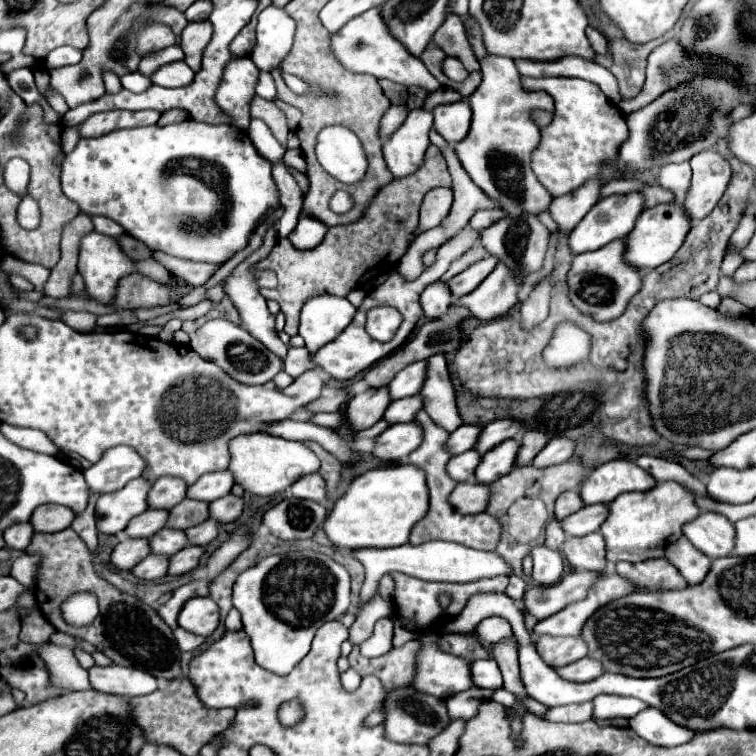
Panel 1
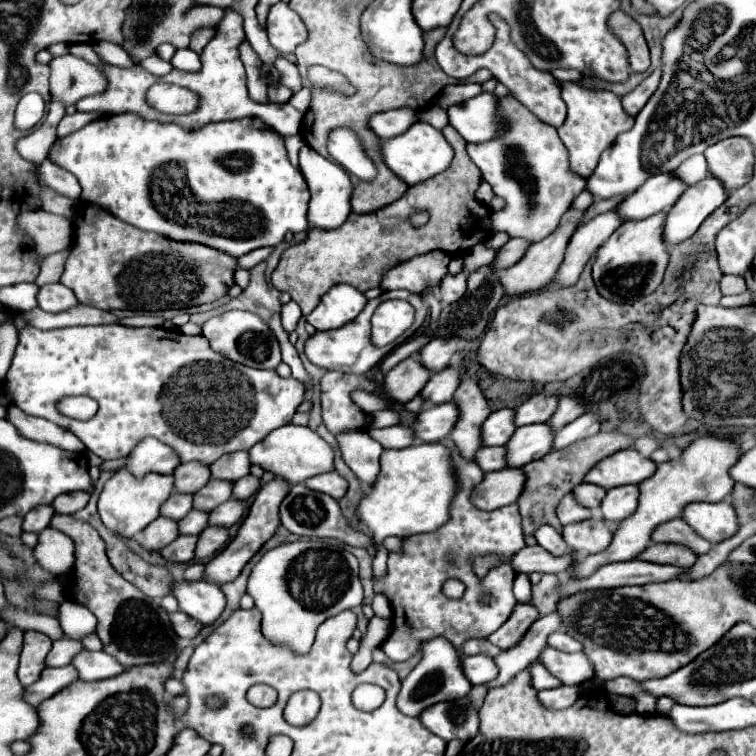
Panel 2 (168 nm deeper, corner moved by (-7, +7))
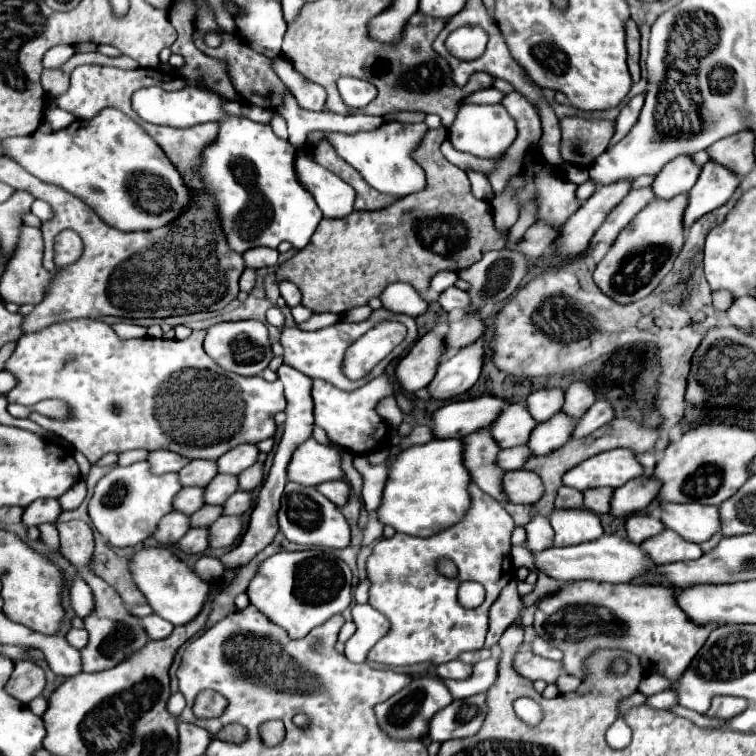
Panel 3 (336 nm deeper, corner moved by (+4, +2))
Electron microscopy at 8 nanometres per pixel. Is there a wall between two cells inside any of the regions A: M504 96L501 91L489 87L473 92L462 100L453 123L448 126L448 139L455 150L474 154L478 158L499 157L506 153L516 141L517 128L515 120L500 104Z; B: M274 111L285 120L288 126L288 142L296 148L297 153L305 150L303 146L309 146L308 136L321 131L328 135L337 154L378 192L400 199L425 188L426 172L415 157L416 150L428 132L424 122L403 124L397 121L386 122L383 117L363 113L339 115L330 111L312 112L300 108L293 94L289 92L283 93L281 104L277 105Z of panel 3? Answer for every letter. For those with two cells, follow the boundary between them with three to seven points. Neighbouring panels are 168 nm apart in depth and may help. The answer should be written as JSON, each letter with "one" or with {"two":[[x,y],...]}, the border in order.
{"A":{"two":[[499,103],[480,104],[461,104]]},"B":{"two":[[385,122],[370,131],[360,131],[357,133],[329,132],[327,134]]}}

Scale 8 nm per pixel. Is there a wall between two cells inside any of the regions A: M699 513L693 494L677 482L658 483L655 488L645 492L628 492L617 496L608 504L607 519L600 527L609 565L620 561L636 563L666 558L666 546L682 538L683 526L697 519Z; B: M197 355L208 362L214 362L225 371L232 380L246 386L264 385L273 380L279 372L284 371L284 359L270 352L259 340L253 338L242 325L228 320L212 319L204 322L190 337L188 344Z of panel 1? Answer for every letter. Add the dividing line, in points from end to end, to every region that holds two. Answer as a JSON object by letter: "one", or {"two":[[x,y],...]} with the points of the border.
{"A":"one","B":"one"}

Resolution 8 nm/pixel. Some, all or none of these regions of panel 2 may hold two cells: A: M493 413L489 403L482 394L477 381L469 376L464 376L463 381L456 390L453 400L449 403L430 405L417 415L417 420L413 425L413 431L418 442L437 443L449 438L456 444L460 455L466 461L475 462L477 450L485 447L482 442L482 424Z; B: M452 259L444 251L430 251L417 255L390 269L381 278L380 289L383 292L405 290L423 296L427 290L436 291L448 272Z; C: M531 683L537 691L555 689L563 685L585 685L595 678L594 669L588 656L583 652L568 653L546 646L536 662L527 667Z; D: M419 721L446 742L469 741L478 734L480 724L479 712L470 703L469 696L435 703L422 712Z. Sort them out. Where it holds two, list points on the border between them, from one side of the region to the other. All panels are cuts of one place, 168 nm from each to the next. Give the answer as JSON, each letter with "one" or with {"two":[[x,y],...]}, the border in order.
{"A":{"two":[[452,400],[457,404],[459,415],[448,435],[449,437]]},"B":"one","C":{"two":[[536,660],[539,660],[549,672],[563,683]]},"D":"one"}

